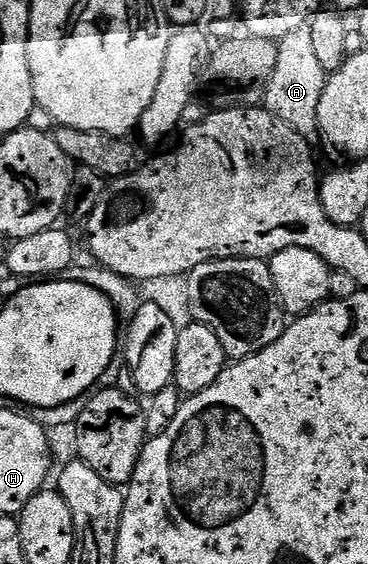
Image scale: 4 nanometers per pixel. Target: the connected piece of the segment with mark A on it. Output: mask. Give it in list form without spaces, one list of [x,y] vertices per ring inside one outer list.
[[[308,23],[289,32],[287,36],[280,39],[278,45],[278,60],[265,92],[264,107],[277,118],[291,124],[300,135],[309,139],[310,143],[315,144],[321,138],[318,128],[318,106],[319,100],[322,99],[327,75],[315,56],[311,28]]]

